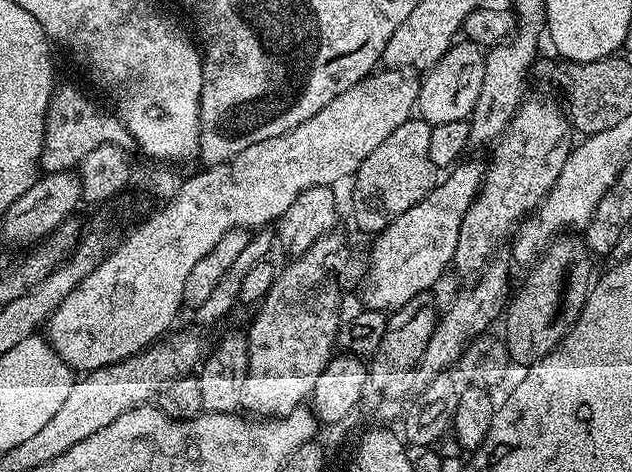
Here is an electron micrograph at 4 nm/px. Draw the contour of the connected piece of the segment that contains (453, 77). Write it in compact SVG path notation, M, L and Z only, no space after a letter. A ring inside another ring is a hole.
M461 39L452 45L420 78L415 109L421 120L432 126L468 121L483 88L484 66L485 53L473 41Z

